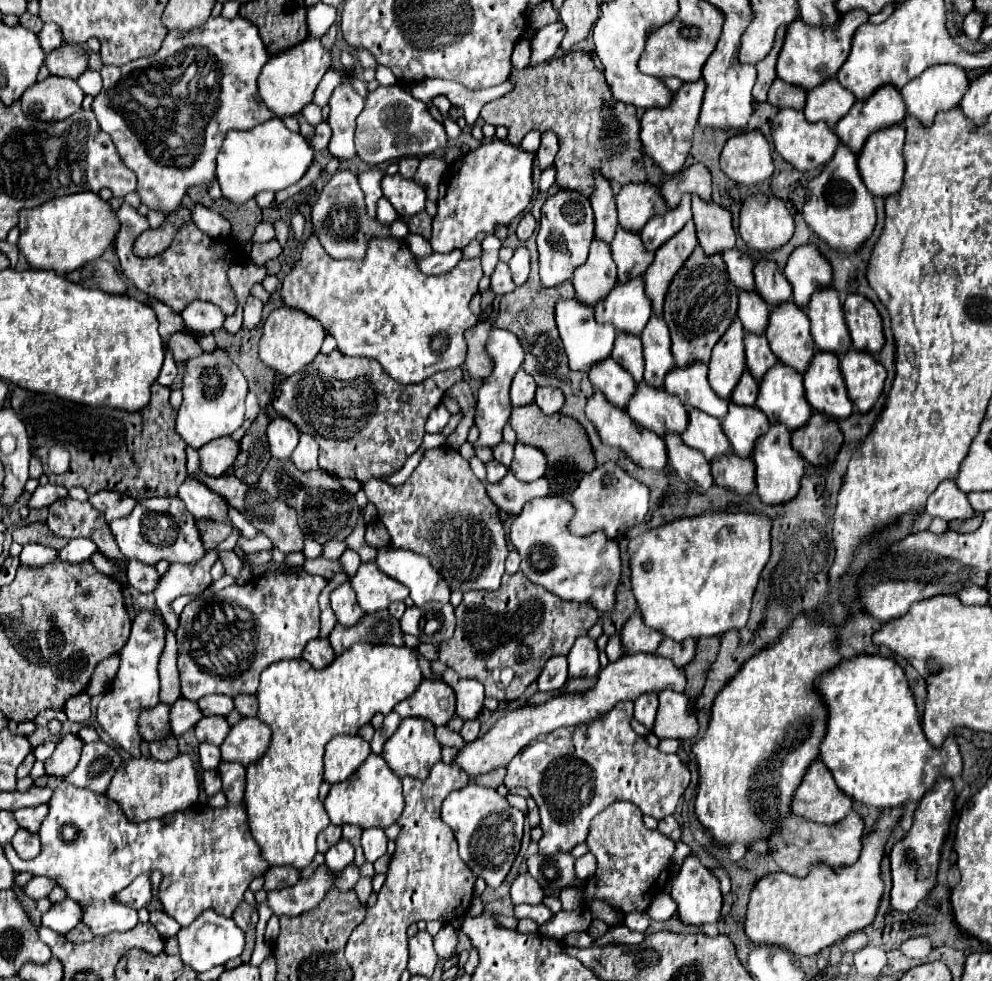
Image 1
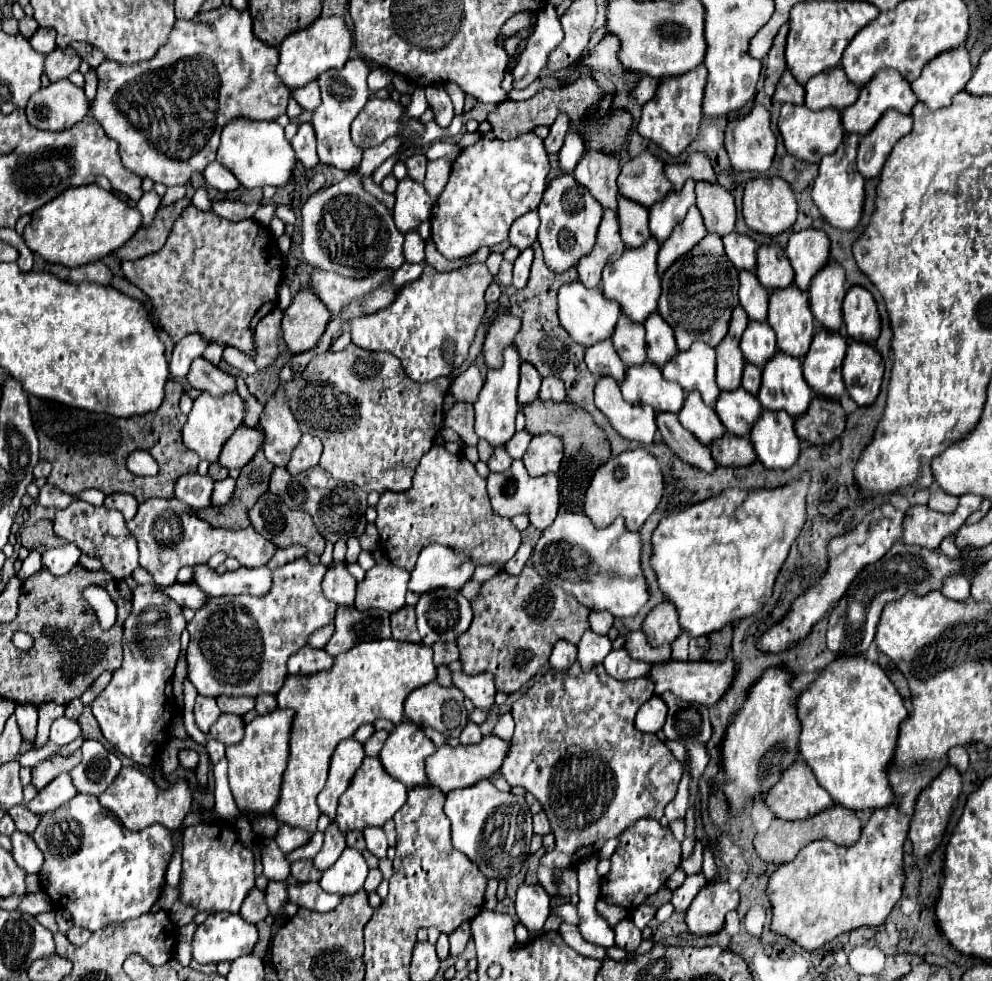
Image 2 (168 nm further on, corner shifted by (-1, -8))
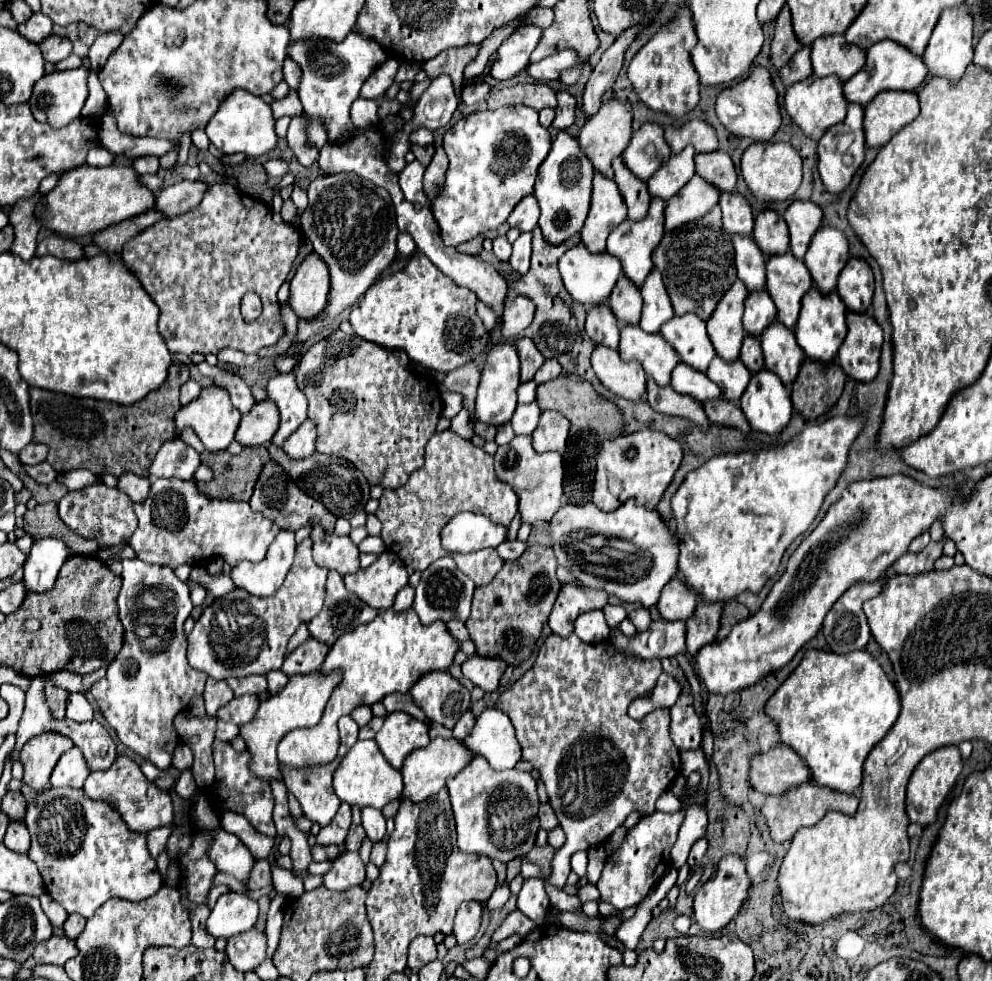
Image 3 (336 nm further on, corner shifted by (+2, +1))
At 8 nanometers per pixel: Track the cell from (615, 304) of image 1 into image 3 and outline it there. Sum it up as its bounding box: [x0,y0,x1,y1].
[607,201,665,287]

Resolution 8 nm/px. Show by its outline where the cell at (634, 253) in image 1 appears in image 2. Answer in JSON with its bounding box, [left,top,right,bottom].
[618,196,650,250]

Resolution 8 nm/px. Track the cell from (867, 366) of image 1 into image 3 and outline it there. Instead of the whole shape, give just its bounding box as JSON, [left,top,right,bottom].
[837,313,883,381]

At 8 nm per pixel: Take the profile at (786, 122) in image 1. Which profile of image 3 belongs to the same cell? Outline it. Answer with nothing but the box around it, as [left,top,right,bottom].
[785,75,847,135]

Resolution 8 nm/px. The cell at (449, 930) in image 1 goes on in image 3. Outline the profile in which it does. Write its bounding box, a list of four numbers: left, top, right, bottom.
[453,903,483,945]

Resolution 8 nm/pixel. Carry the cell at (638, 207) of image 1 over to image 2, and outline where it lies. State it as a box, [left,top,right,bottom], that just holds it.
[618,152,672,208]

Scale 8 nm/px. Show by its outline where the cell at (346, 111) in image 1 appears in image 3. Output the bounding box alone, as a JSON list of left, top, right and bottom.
[287,33,389,143]

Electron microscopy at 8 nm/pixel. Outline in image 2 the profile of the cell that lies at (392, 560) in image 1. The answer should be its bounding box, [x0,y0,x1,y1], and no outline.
[408,544,474,596]

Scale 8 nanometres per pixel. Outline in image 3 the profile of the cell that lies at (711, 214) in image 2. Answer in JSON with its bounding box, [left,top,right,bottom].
[695,151,735,193]

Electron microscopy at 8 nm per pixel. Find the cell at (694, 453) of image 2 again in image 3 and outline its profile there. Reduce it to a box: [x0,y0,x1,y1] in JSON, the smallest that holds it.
[647,377,709,427]

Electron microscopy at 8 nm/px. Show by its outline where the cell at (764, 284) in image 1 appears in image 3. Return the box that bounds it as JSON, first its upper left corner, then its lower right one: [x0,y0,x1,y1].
[753,209,789,257]

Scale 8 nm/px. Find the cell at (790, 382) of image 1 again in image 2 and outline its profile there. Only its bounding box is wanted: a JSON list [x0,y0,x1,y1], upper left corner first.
[758,352,814,418]

